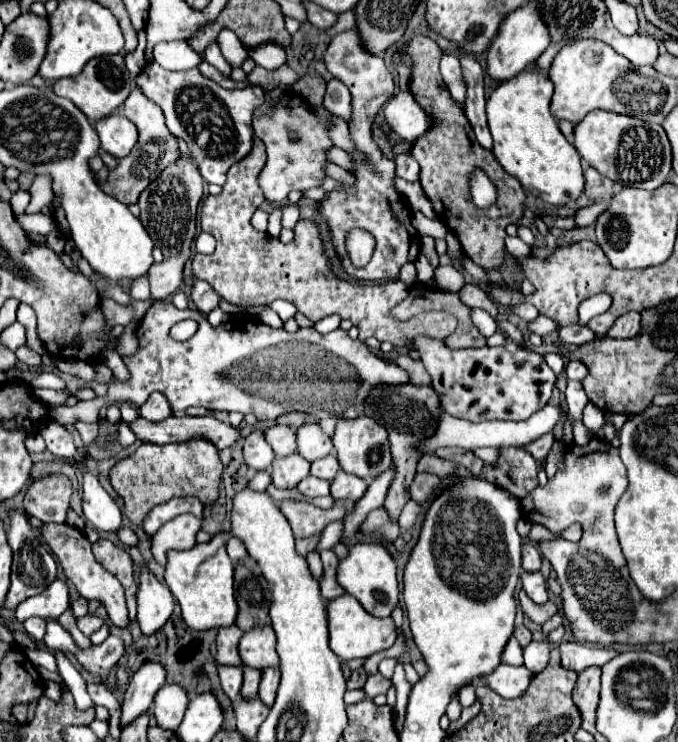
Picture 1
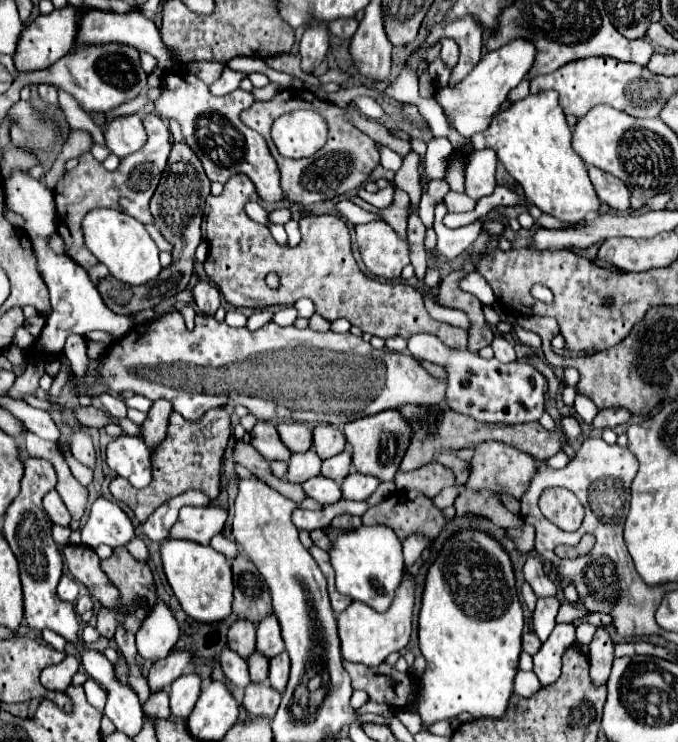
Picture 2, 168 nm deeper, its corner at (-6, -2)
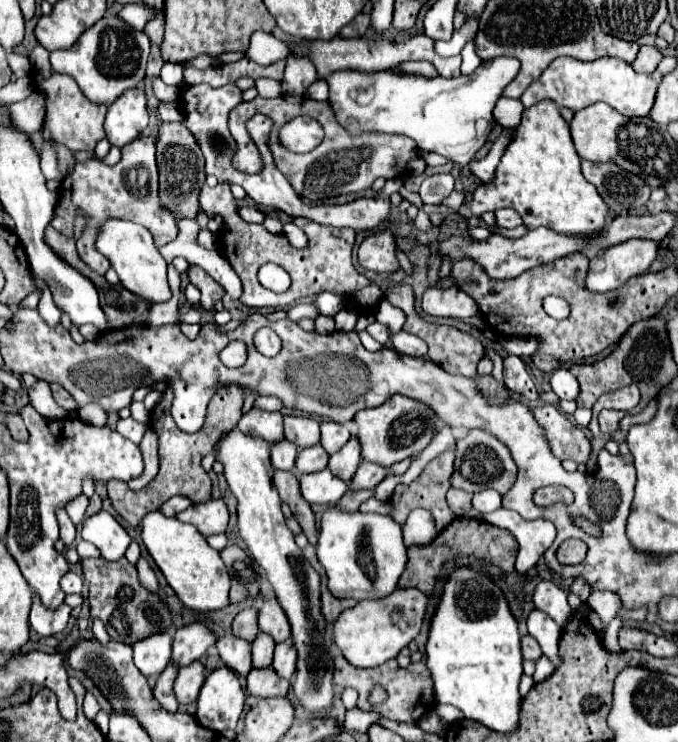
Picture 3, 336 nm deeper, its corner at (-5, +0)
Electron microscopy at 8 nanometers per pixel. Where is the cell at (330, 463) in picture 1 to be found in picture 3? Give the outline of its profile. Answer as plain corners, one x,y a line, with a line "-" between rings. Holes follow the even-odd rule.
351,437
343,447
341,451
333,453
329,457
329,469
335,477
343,479
345,483
351,481
353,473
357,471
357,465
361,463
361,447
359,447
359,441
357,437

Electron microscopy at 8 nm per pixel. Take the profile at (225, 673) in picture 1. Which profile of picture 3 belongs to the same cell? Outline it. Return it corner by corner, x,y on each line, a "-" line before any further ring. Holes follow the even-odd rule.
225,635
217,639
217,649
223,663
229,669
233,669
241,677
247,677
247,673
251,671
251,653
249,653
251,643
241,641
239,637
233,635

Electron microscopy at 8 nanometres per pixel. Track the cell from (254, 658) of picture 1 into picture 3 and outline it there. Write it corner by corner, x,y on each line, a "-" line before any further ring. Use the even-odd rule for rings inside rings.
277,599
265,601
259,609
259,631
271,635
275,643
289,639
289,621
285,613
281,613
281,605
277,605

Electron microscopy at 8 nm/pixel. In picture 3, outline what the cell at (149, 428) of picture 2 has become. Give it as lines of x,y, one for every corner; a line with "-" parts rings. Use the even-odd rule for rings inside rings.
147,423
145,435
143,435
143,441
139,443
139,447
141,447
141,453
145,459
145,471
135,481
129,481
129,489
133,489
133,491
143,489
159,471
159,437
149,423

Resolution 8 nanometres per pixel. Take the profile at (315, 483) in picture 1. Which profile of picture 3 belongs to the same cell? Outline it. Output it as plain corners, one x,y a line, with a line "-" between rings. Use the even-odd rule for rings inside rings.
329,469
311,473
311,475
301,475
299,477
301,483
301,493
303,497
311,503
311,505
335,505
347,491
347,483
341,481
339,477
335,477
333,473
329,473

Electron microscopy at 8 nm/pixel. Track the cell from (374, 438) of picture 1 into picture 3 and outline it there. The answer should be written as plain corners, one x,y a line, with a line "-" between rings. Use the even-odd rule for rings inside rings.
391,397
377,409
363,409
353,417
357,439
361,443
361,459
383,465
385,469
411,455
421,453
437,433
437,415
427,405
409,397

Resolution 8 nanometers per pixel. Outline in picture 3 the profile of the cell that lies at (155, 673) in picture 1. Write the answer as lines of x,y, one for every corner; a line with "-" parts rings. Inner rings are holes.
191,623
175,631
171,665
183,667
201,659
205,651
215,643
215,635
201,623

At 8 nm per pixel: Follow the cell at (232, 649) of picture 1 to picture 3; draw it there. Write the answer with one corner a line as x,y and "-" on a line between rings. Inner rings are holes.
243,609
233,621
233,635
251,643
257,637
257,633
259,633
257,611
255,609

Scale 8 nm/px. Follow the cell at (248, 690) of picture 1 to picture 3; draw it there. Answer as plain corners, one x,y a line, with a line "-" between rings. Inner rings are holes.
259,633
257,639
251,643
251,653
253,653
253,667
255,669
265,669
271,665
273,661
273,649
275,649
275,641
265,635

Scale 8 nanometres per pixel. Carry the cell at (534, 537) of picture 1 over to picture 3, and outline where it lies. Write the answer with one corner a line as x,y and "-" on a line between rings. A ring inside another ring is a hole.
457,517
445,531
441,531
435,541
431,541
429,545
419,545
419,547
411,547
407,551
409,561
407,567
399,579
399,587
417,587
423,593
431,593
433,589
433,581
441,569
441,565
445,561
449,561
451,557
459,555
459,553
475,553
479,557
483,557
485,561
491,561
495,565
499,565
503,571
511,573
515,569
515,557
517,557
517,549
519,543
513,537
511,531
495,527
491,523
485,521
477,521
477,519
465,519
465,517

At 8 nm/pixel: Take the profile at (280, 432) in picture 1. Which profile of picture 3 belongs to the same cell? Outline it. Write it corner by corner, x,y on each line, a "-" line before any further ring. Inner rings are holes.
285,417
285,439
295,443
299,449
319,443
319,421
311,417

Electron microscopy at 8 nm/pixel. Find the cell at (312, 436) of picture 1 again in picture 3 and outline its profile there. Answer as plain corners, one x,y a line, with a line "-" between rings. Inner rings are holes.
323,421
321,423
321,447
325,447
325,451
337,453
347,441
349,441
351,433
345,425
333,423
333,421

